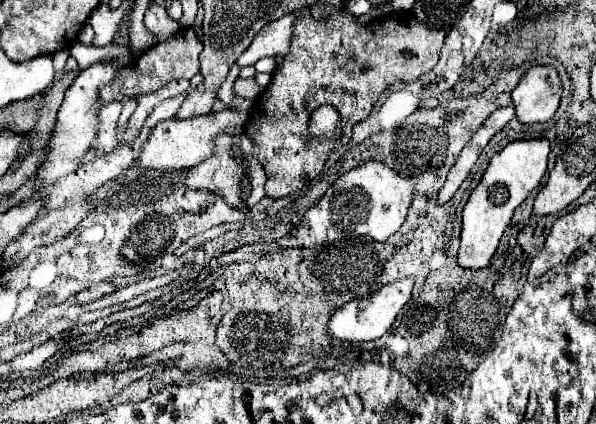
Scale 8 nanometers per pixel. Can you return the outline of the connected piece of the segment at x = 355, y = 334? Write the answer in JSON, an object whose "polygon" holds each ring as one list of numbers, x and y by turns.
{"polygon":[[400,279,396,283,384,285,382,289,378,289,376,293,372,293,368,297,354,299,354,301,342,305,340,309,334,311,334,315,328,321,328,329,326,329,328,335,334,339,340,339,340,341,350,341,350,343,380,339,390,329,390,325,394,323,400,309,408,303,410,293,412,293,412,283,414,283,412,279]]}

